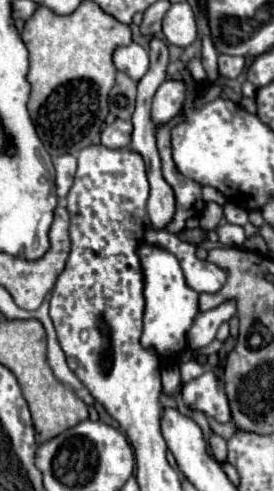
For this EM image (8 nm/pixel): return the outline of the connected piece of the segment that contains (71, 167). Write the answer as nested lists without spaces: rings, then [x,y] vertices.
[[[61,155],[55,161],[55,183],[57,183],[57,197],[63,199],[63,193],[69,191],[69,187],[73,185],[73,175],[77,169],[77,159],[73,155]]]

